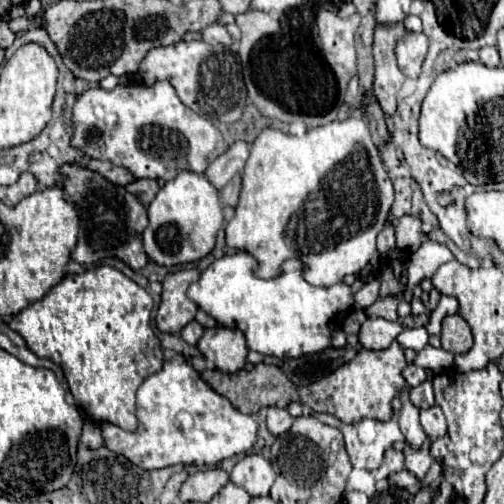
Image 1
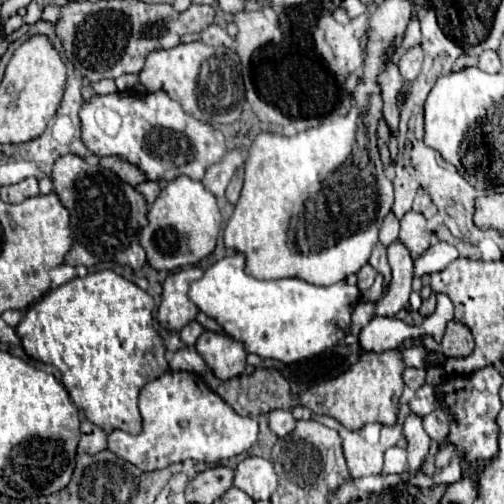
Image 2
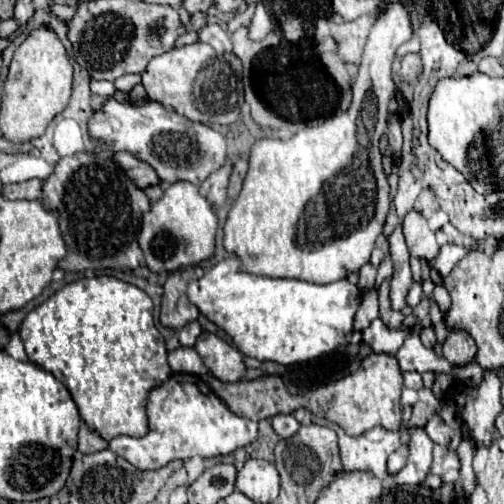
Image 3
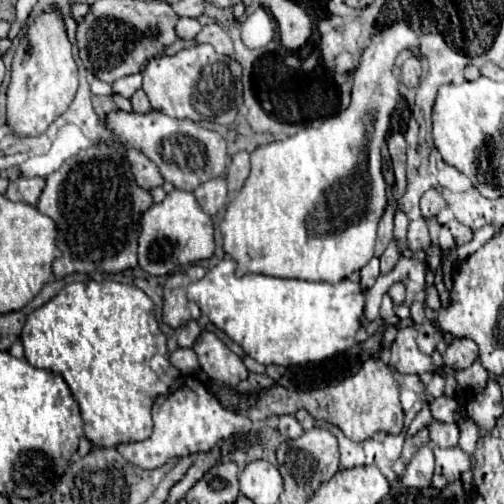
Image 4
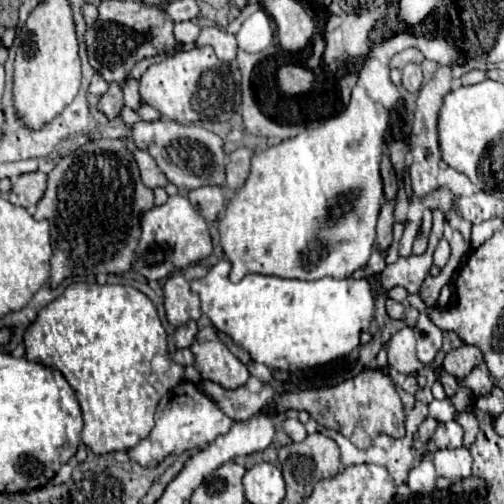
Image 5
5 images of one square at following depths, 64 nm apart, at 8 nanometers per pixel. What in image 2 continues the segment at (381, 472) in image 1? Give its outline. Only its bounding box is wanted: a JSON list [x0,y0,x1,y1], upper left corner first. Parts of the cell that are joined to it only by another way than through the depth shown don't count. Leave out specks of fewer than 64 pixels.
[382,446,406,476]

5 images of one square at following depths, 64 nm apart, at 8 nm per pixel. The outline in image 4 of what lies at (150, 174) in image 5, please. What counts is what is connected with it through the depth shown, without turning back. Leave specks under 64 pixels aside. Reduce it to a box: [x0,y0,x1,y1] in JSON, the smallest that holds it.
[124,148,164,190]

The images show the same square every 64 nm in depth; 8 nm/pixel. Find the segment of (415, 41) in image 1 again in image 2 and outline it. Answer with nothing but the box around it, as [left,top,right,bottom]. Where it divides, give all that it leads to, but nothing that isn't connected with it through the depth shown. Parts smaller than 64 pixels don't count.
[398,44,424,82]

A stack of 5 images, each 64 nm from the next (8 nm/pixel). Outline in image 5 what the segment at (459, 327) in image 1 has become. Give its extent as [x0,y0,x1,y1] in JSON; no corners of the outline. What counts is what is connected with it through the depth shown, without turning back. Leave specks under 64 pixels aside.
[444,344,482,380]

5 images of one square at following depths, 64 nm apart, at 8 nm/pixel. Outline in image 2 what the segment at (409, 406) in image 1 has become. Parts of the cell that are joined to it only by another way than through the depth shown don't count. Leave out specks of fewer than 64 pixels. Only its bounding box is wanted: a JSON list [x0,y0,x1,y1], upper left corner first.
[390,414,430,482]

